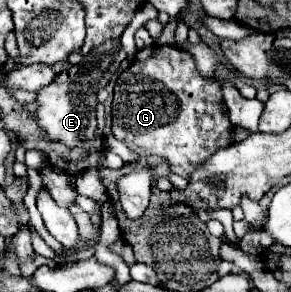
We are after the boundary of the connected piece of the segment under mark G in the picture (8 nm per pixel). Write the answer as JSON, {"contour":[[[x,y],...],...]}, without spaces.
{"contour":[[[154,44],[150,48],[140,50],[134,56],[130,68],[124,70],[116,80],[114,104],[112,104],[112,132],[138,156],[158,154],[170,162],[174,174],[190,178],[192,172],[200,168],[214,152],[234,144],[232,138],[234,126],[230,122],[230,114],[224,112],[222,106],[224,106],[222,84],[212,78],[204,78],[198,72],[192,54],[176,46]]]}

